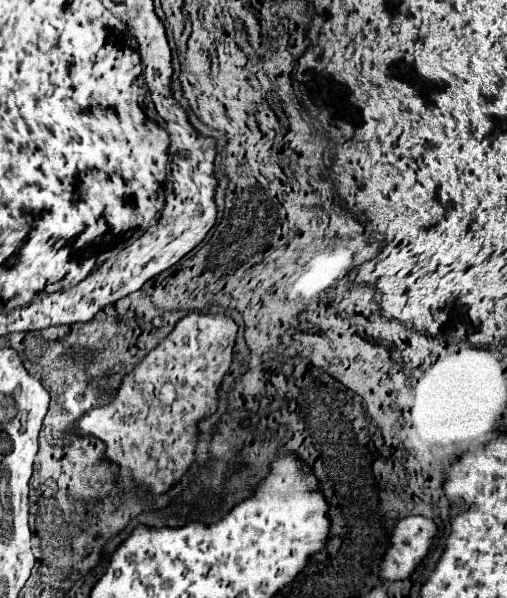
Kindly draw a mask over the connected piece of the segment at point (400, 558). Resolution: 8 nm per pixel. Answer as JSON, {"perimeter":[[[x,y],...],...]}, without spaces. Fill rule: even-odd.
{"perimeter":[[[421,515],[399,519],[391,535],[391,549],[381,565],[381,577],[393,577],[391,581],[407,579],[429,553],[437,531],[437,523]]]}

